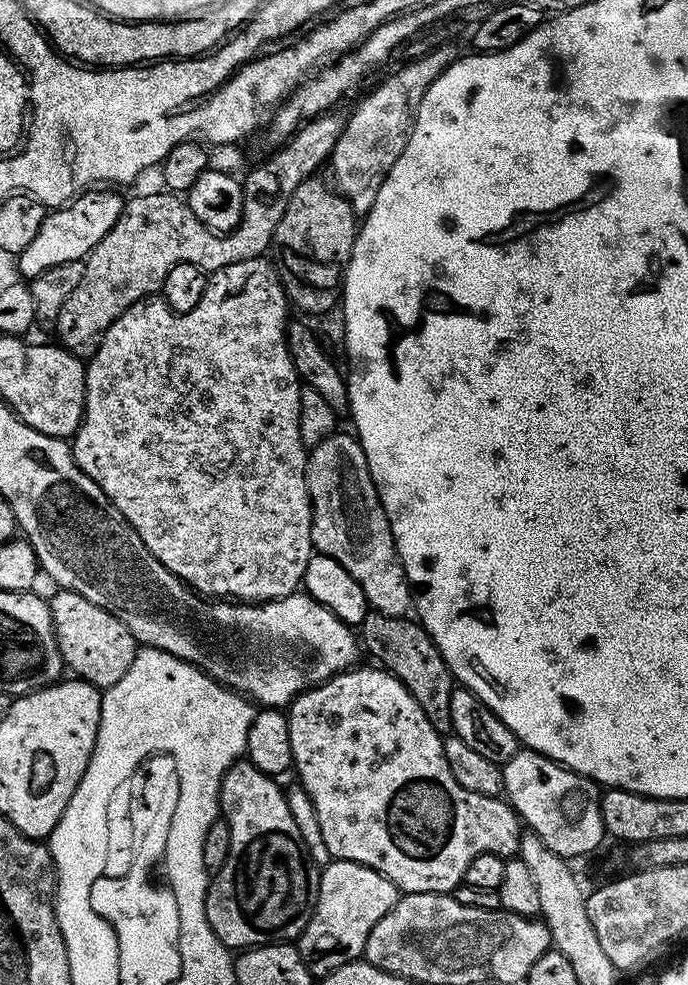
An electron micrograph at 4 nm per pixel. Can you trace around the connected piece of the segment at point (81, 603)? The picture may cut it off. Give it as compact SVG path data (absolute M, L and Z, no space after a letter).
M59 589L57 593L50 600L51 616L65 667L73 675L98 689L109 688L130 668L136 657L136 639L118 618L77 592Z

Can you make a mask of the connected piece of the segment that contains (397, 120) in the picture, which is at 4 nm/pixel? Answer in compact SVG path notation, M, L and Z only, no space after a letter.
M437 43L429 52L424 53L423 56L409 59L407 61L409 64L402 65L397 72L386 77L353 110L352 117L350 115L347 117L342 134L338 138L330 157L330 169L332 168L330 180L335 191L348 200L355 213L367 214L374 206L374 198L378 198L378 190L382 190L382 182L386 182L386 174L390 174L394 162L398 162L398 158L406 146L408 135L412 132L412 123L416 121L416 111L426 94L426 90L430 90L434 78L438 78L438 74L446 71L457 58L458 51L456 52L454 45Z

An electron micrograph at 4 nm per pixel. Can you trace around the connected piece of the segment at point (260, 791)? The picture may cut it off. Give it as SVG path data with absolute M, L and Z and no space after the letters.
M237 762L232 765L231 770L224 774L220 783L220 811L222 818L230 826L230 854L226 854L226 866L218 870L212 877L206 894L206 922L210 922L210 930L223 942L229 950L243 950L246 948L256 948L259 944L274 944L277 942L299 941L302 930L306 930L306 922L310 922L312 911L316 905L316 895L320 889L321 869L308 856L306 846L302 842L302 834L298 834L298 825L294 822L294 817L288 809L288 798L285 789L279 788L277 781L268 776L262 770L258 770L253 764L247 762Z

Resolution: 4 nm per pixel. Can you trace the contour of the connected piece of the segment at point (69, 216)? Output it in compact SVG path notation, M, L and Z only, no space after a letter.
M85 190L75 200L53 208L45 215L37 236L22 250L18 257L20 272L24 278L42 274L42 270L50 270L50 266L62 266L62 262L84 260L92 253L94 246L110 234L114 222L124 209L125 197L119 196L116 190Z

